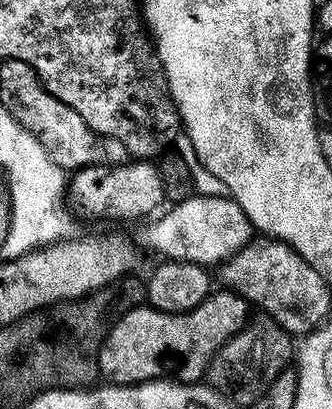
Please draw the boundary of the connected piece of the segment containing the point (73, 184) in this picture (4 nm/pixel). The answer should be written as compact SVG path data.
M129 159L123 165L81 166L73 173L75 175L70 179L68 193L86 215L136 221L139 217L151 218L157 212L155 209L166 201L162 175L159 168L148 159Z

